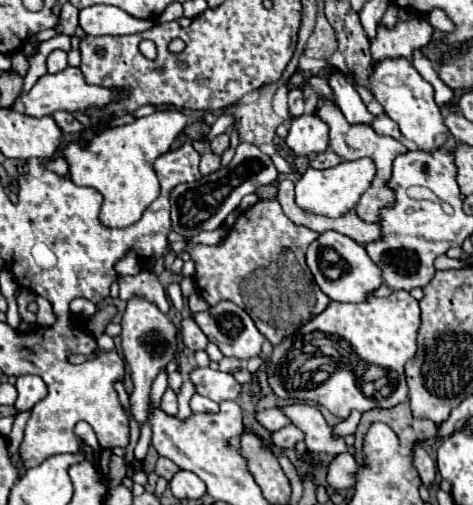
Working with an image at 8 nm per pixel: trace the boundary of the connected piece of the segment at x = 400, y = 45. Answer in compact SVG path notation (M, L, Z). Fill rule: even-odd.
M412 18L408 22L398 22L396 28L378 28L378 36L372 40L372 64L376 66L384 58L408 58L412 62L412 52L428 44L432 36L432 26L426 20Z

